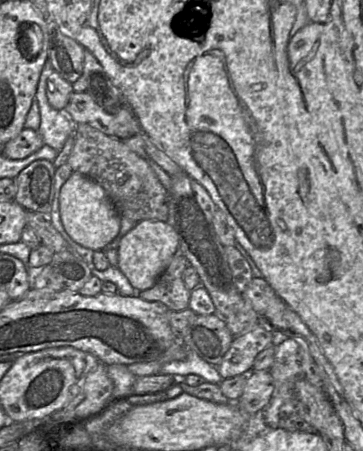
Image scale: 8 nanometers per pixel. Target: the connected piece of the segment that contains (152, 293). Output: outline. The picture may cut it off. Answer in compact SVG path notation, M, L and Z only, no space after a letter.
M180 249L151 288L140 291L138 297L149 302L161 302L173 311L189 308L191 291L183 281L183 272L189 262Z

